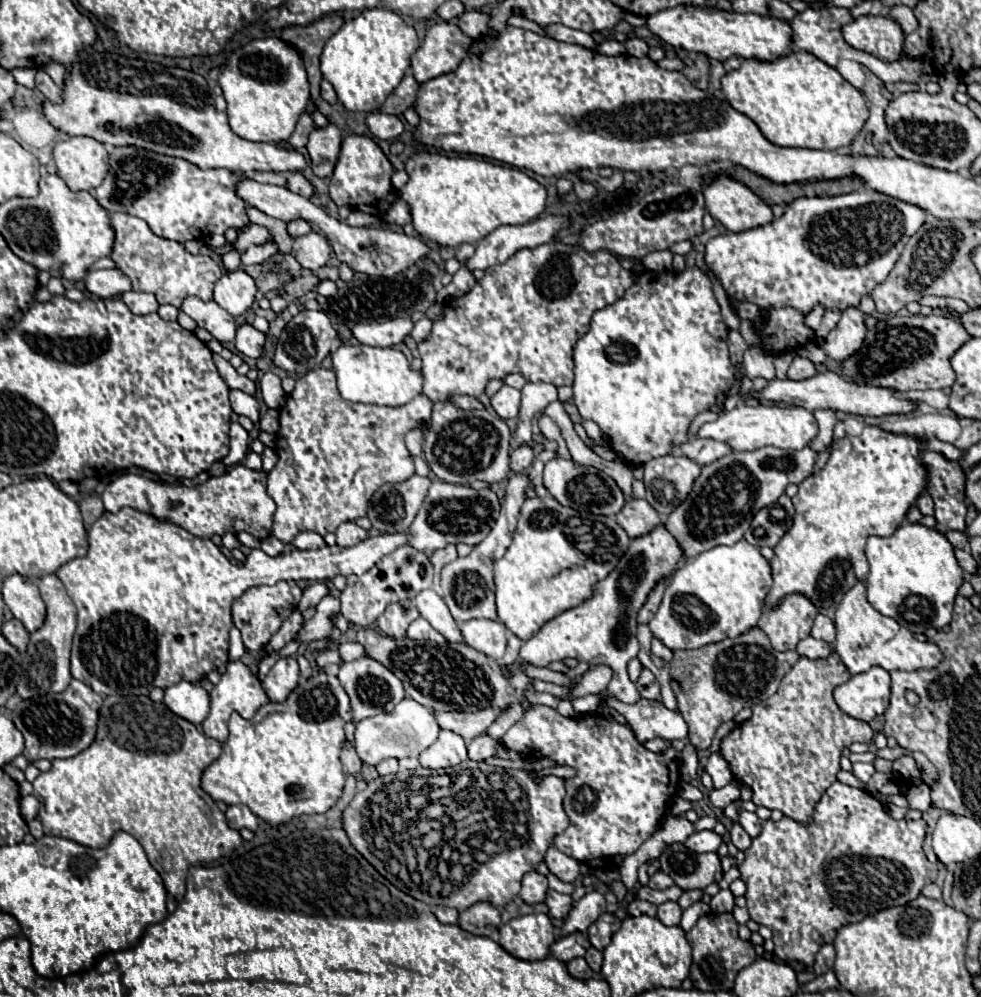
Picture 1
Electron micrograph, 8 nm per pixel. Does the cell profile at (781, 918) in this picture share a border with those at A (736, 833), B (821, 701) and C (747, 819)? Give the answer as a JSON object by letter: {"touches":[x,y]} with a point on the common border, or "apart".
{"A":{"touches":[749,846]},"B":{"touches":[813,810]},"C":{"touches":[759,832]}}

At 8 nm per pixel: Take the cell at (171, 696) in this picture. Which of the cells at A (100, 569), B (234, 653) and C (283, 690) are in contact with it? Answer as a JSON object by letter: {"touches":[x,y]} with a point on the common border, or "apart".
{"A":{"touches":[180,681]},"B":"apart","C":"apart"}

